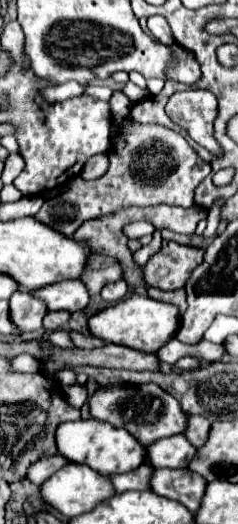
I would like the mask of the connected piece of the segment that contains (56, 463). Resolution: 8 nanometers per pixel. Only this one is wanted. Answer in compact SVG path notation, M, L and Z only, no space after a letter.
M52 455L52 457L44 457L40 461L36 461L30 471L28 471L28 479L34 483L34 485L42 485L46 479L50 479L58 469L62 469L66 463L66 457L60 457L60 455Z

